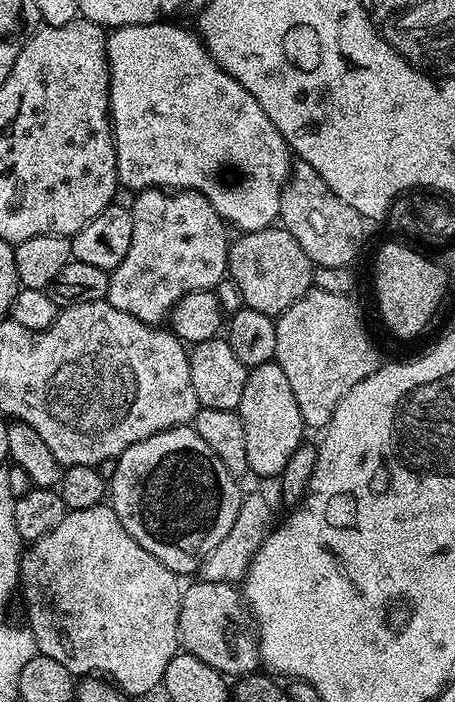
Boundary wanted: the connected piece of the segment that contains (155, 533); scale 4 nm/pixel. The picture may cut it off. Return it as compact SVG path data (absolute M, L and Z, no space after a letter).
M191 426L171 428L165 432L154 434L134 446L130 446L123 454L116 457L115 461L114 478L110 481L110 506L118 514L122 526L126 526L126 530L132 535L134 542L138 542L138 546L142 546L142 550L154 554L154 558L158 558L158 562L162 562L162 566L166 566L177 574L183 574L183 572L196 574L199 567L202 566L206 554L218 546L222 538L230 532L234 520L238 517L242 489L240 490L239 486L236 485L239 484L237 477L232 476L230 470L226 470L226 466L222 466L222 462L218 462L218 454L214 454L214 450L210 450L210 446L206 446L206 442L202 442L202 438L198 438L196 429Z

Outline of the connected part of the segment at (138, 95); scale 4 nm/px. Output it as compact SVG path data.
M161 22L158 24L139 24L138 26L122 26L113 28L107 33L108 37L108 114L112 121L112 141L116 151L116 178L121 185L124 184L131 190L145 188L163 188L165 190L191 190L200 192L214 206L216 213L224 219L233 229L241 233L257 232L263 228L271 228L277 223L280 215L280 199L282 190L288 183L288 174L292 171L294 153L282 134L266 118L262 106L254 102L254 94L242 87L236 79L209 54L195 31L188 28L179 28L176 22Z

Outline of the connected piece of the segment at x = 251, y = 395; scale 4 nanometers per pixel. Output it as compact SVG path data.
M275 362L260 364L249 371L246 386L242 386L242 402L238 411L242 418L242 426L246 426L246 462L249 473L253 477L255 475L279 477L286 462L290 462L290 454L294 454L294 450L298 450L298 446L305 443L306 429L302 422L302 414L298 414L298 402L294 402L294 390L290 390L286 374L282 374L282 370Z

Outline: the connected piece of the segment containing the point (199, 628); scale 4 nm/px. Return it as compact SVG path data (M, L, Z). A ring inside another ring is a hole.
M201 579L180 594L180 648L202 658L206 666L224 673L228 678L247 676L261 667L260 646L253 621L239 587L231 583L208 582Z

